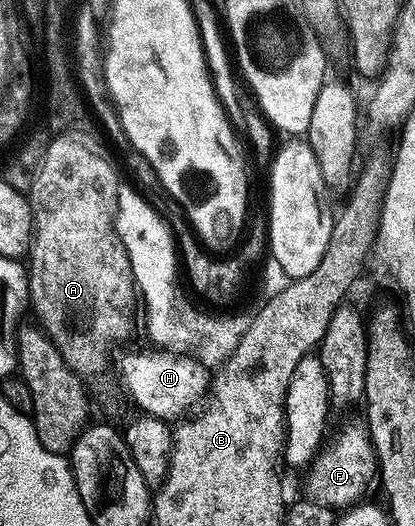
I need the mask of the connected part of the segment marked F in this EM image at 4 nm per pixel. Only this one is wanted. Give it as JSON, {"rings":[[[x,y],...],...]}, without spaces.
{"rings":[[[365,428],[359,429],[342,429],[334,437],[334,442],[330,446],[323,448],[321,452],[310,461],[308,471],[310,474],[306,477],[306,489],[311,498],[316,501],[322,502],[324,505],[331,507],[350,507],[355,503],[363,500],[362,492],[370,485],[370,480],[375,480],[376,477],[376,454],[374,445],[370,441],[370,434]]]}

